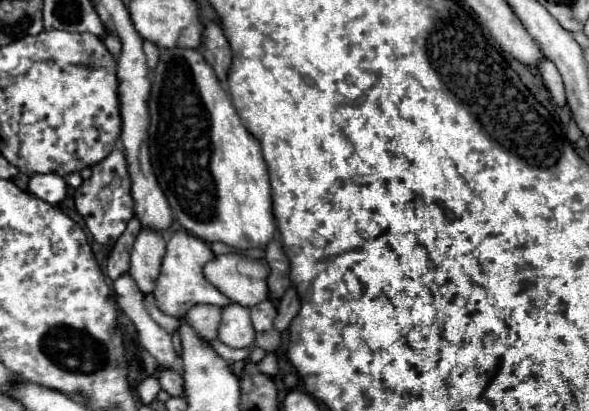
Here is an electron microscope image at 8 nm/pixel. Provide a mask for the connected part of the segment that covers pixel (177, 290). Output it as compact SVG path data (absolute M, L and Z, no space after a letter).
M177 230L167 242L167 252L165 252L165 258L161 264L161 274L159 274L155 290L153 290L157 308L169 316L181 318L181 316L185 316L185 312L191 306L195 306L199 302L215 304L221 308L227 306L231 300L203 278L203 264L209 262L211 258L213 258L213 252L201 238L197 238L185 230Z

